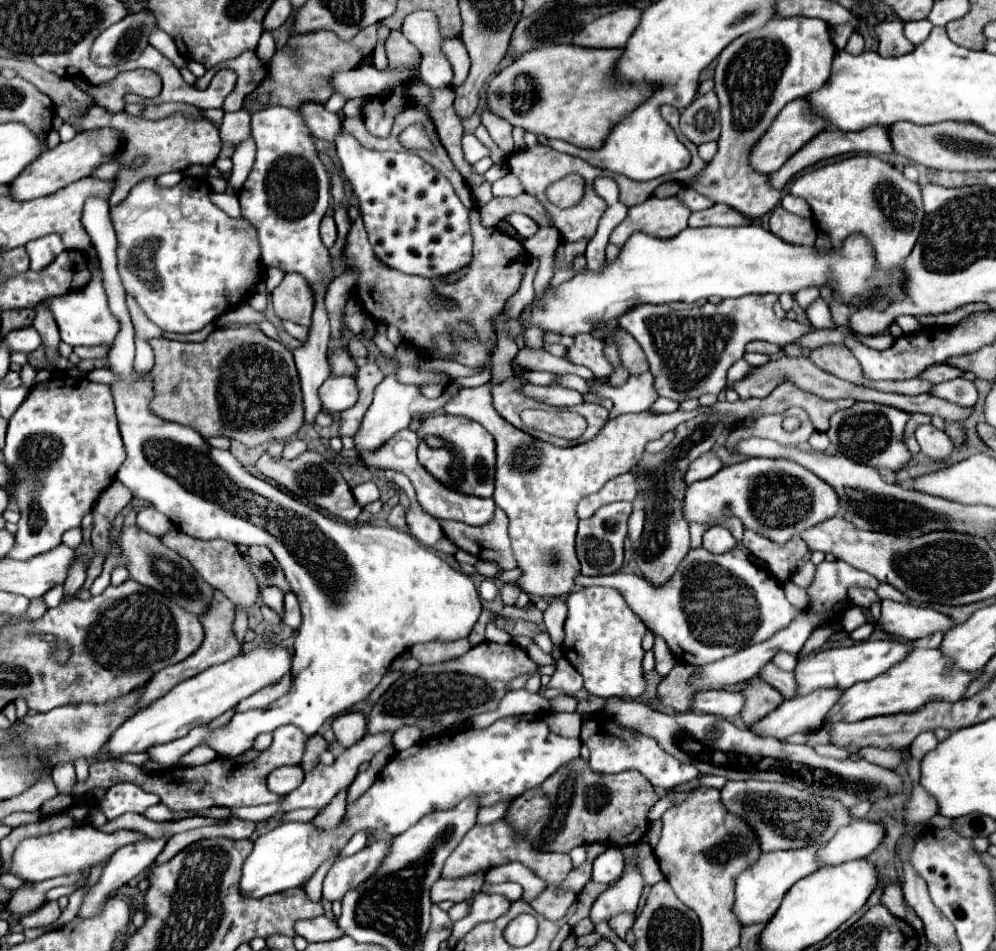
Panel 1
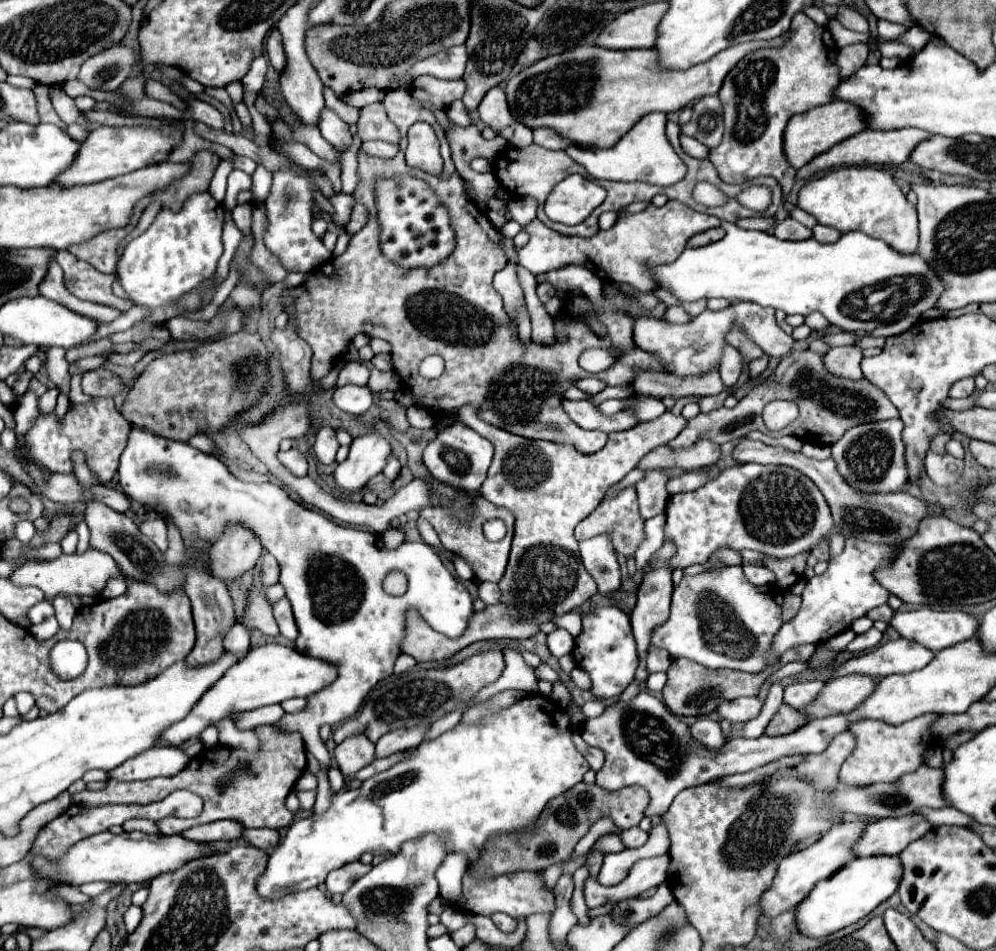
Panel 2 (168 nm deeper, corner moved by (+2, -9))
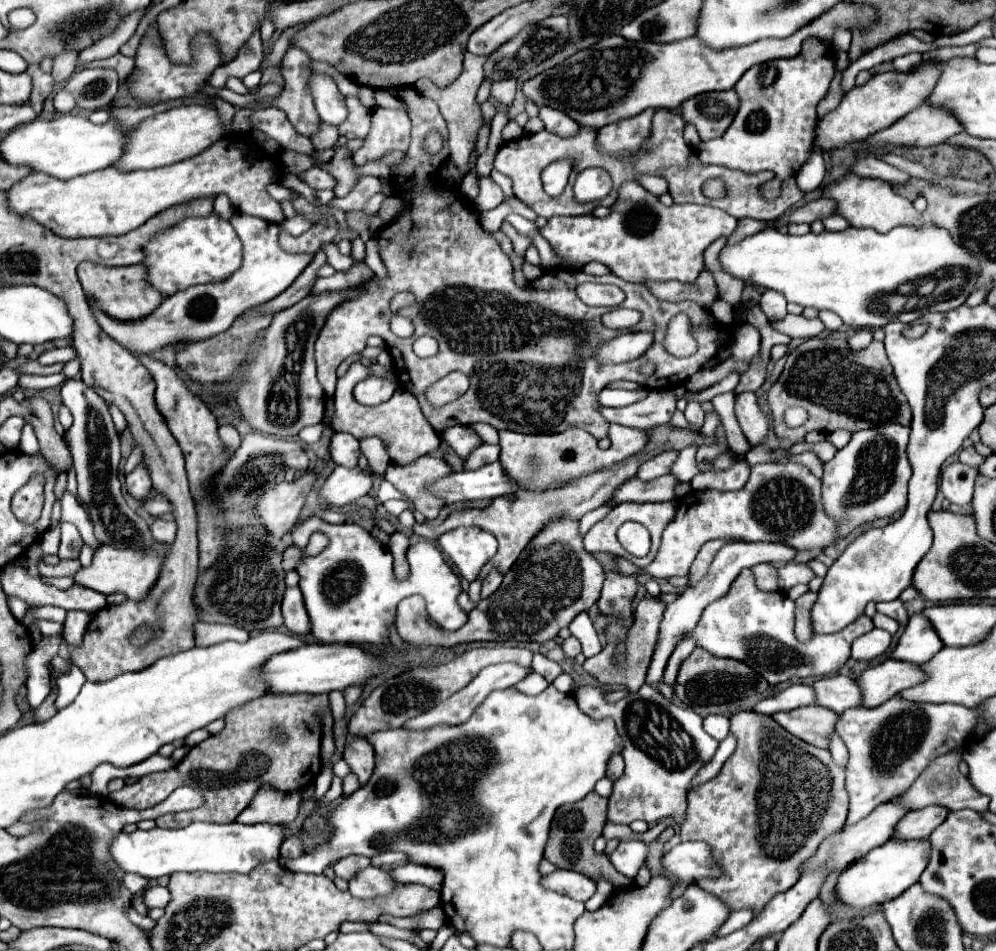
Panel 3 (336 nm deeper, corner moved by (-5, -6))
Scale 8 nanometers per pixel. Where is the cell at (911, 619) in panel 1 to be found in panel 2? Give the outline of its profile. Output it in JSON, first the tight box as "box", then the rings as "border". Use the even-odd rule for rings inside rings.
{"box":[889,607,979,651],"border":[[[923,607],[907,613],[897,611],[889,625],[897,629],[901,637],[915,639],[931,651],[941,651],[971,639],[977,633],[979,619],[963,611],[933,611]]]}

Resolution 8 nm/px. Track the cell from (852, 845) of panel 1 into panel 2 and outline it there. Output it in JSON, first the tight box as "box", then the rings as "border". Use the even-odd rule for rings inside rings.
{"box":[855,813,931,857],"border":[[[919,813],[899,819],[879,819],[867,825],[855,851],[859,857],[899,855],[911,841],[923,837],[929,829],[931,823]]]}

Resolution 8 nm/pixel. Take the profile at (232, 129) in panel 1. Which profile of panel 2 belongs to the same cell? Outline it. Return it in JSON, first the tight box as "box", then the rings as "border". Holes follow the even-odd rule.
{"box":[241,55,267,93],"border":[[[259,55],[253,59],[253,65],[249,69],[249,73],[241,79],[243,87],[255,91],[255,93],[261,93],[263,89],[263,83],[265,83],[265,73],[267,73],[267,57],[265,55]]]}

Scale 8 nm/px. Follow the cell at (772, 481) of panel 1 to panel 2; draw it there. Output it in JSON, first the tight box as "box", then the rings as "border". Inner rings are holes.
{"box":[665,463,833,569],"border":[[[745,463],[727,467],[697,491],[677,493],[673,495],[673,501],[669,497],[665,517],[665,541],[671,541],[677,547],[677,553],[667,561],[671,569],[685,569],[695,563],[707,563],[707,559],[721,547],[735,551],[755,549],[779,559],[795,557],[817,547],[833,529],[833,517],[821,491],[815,487],[815,483],[811,483],[811,479],[787,465]]]}

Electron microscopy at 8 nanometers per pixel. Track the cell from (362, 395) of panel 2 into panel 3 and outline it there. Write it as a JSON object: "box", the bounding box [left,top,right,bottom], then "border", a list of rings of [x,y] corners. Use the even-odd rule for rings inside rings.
{"box":[354,376,398,406],"border":[[[370,376],[370,378],[356,384],[354,398],[364,406],[378,406],[378,404],[386,402],[396,392],[396,388],[398,388],[396,380]]]}

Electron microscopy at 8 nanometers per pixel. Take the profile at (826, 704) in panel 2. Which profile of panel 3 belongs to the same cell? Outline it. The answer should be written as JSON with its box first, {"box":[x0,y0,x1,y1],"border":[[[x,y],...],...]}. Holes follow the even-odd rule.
{"box":[856,660,922,708],"border":[[[898,660],[874,664],[856,678],[862,694],[862,708],[876,708],[878,704],[896,696],[902,688],[910,688],[918,682],[922,682],[920,666]]]}

